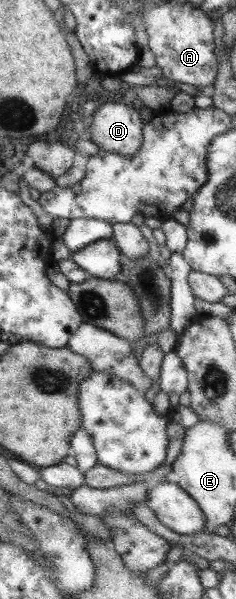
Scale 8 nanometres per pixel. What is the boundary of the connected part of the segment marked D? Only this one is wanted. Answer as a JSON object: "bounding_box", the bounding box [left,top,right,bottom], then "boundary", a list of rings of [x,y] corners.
{"bounding_box":[88,99,143,156],"boundary":[[[117,99],[96,108],[88,137],[102,151],[135,156],[142,145],[143,126],[139,110]]]}

